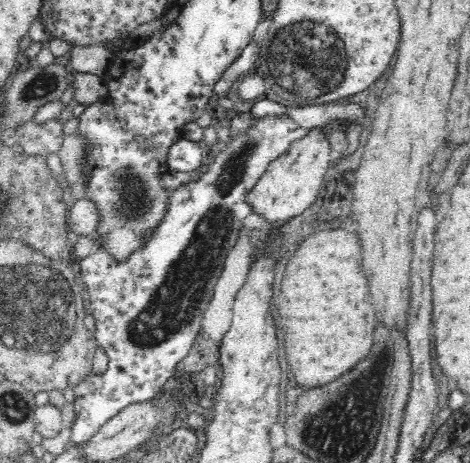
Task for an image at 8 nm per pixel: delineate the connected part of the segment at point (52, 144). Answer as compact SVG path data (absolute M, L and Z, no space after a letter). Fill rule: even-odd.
M54 118L44 124L36 124L31 120L16 128L17 149L30 156L46 157L48 154L60 152L64 139L64 125Z

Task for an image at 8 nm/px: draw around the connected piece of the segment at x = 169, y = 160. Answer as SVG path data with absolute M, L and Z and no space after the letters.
M180 138L168 146L165 166L180 172L196 171L204 158L204 152L196 141Z

